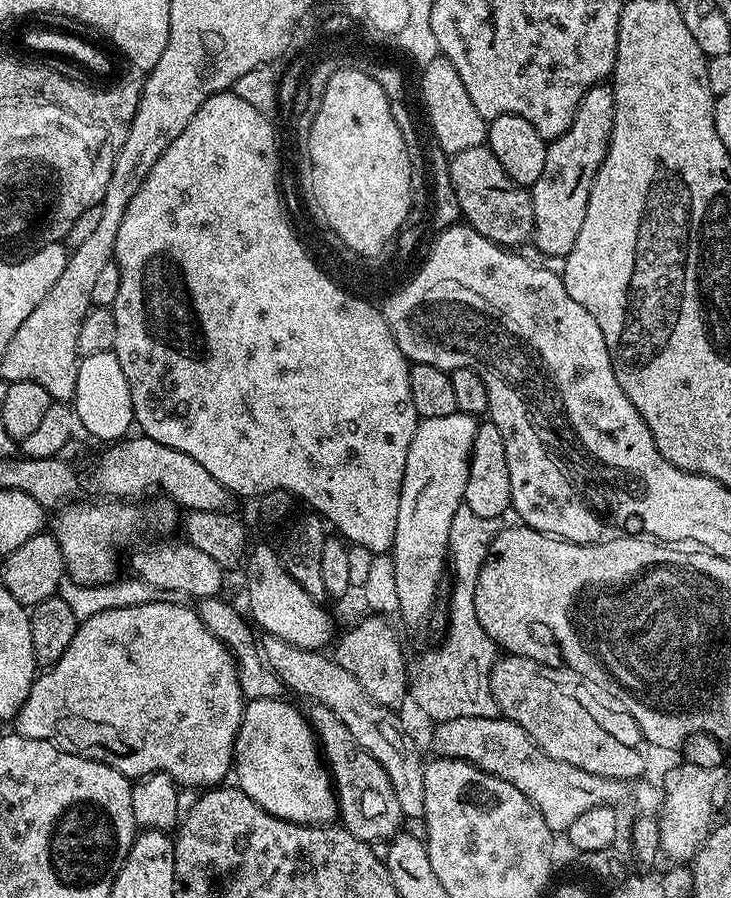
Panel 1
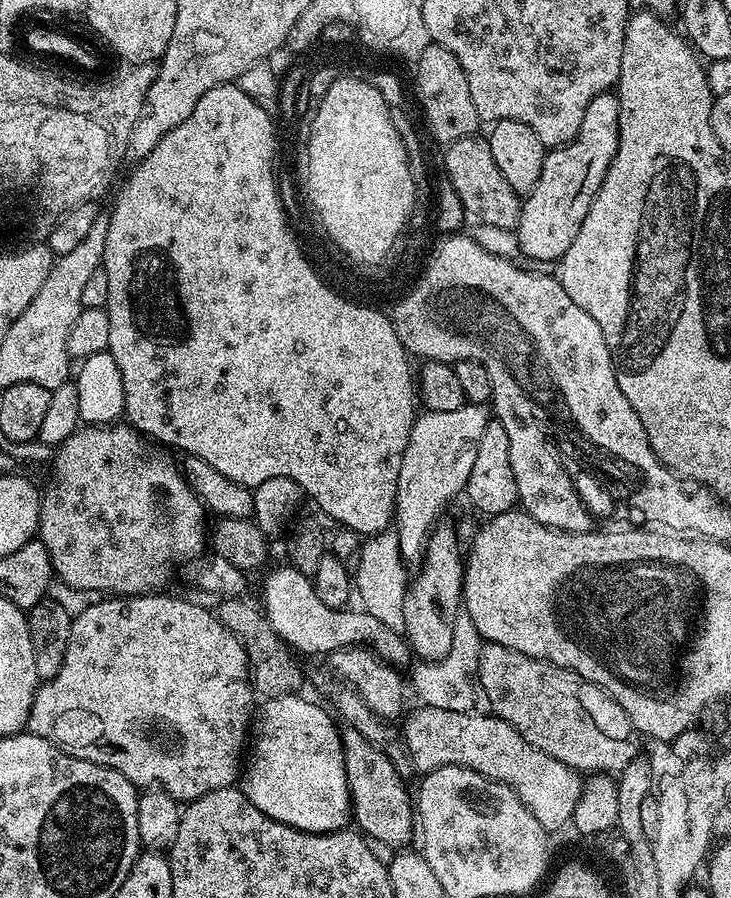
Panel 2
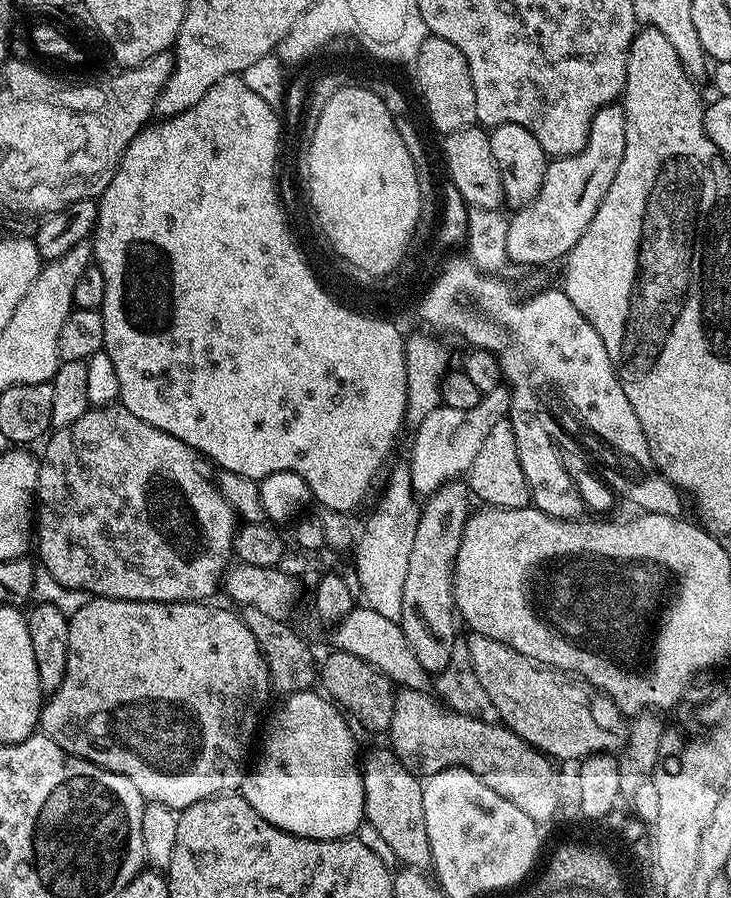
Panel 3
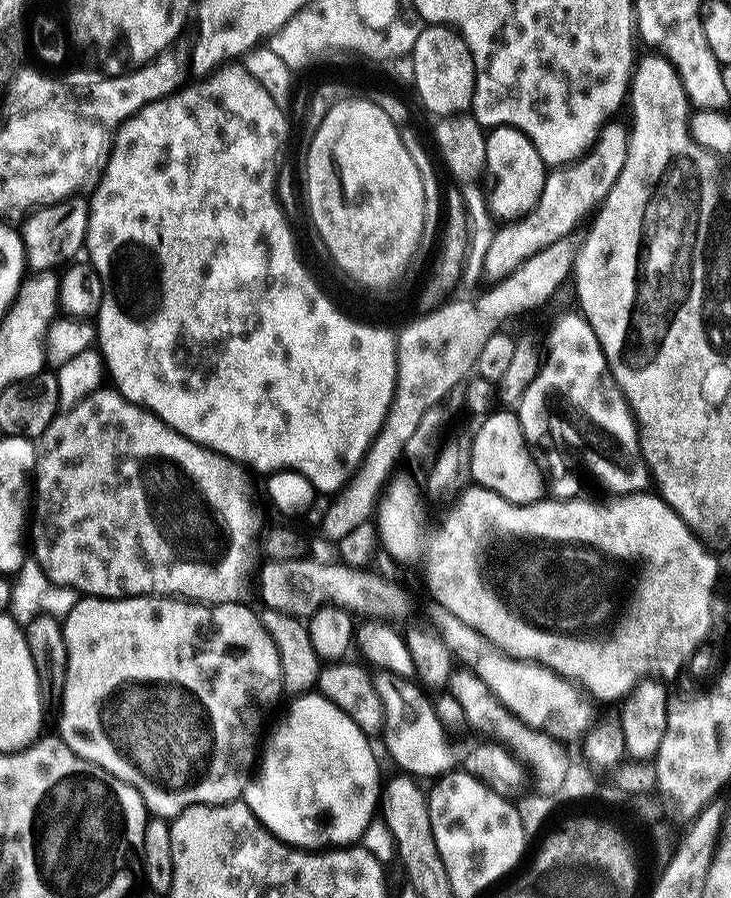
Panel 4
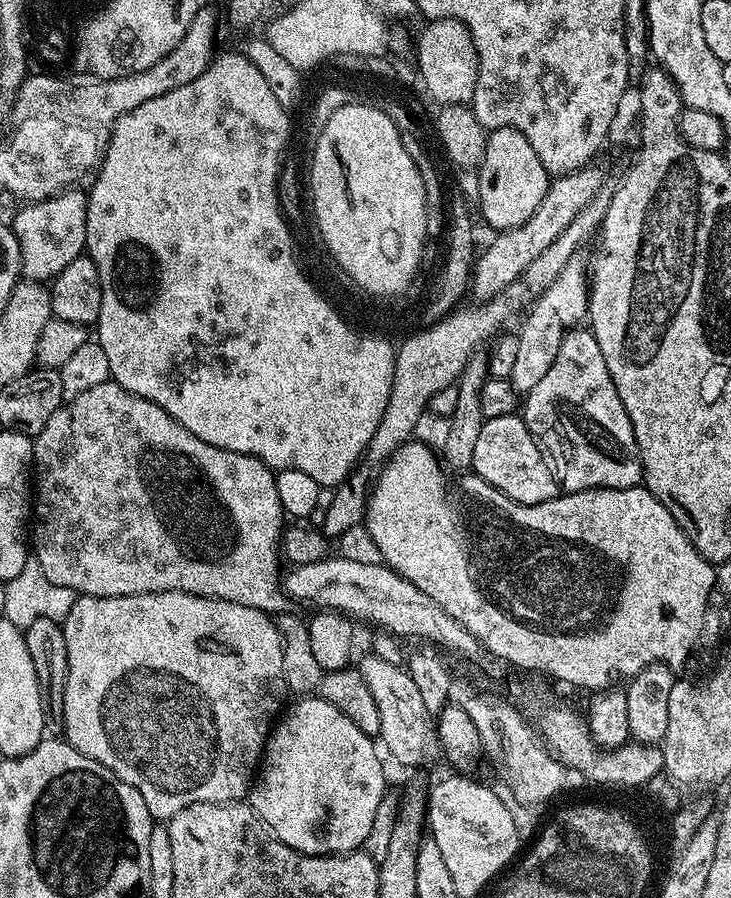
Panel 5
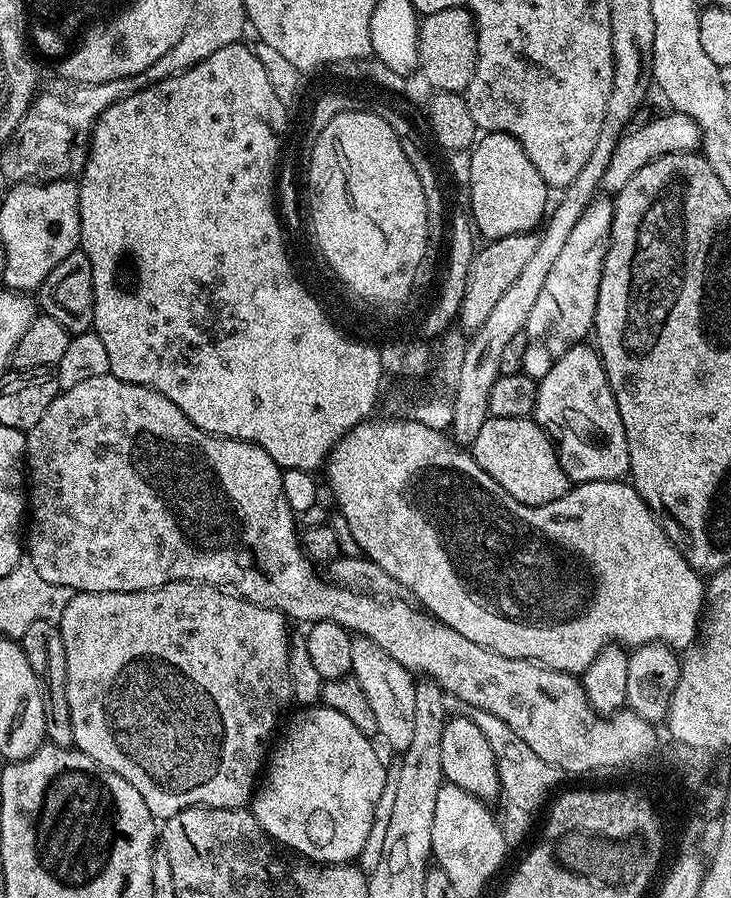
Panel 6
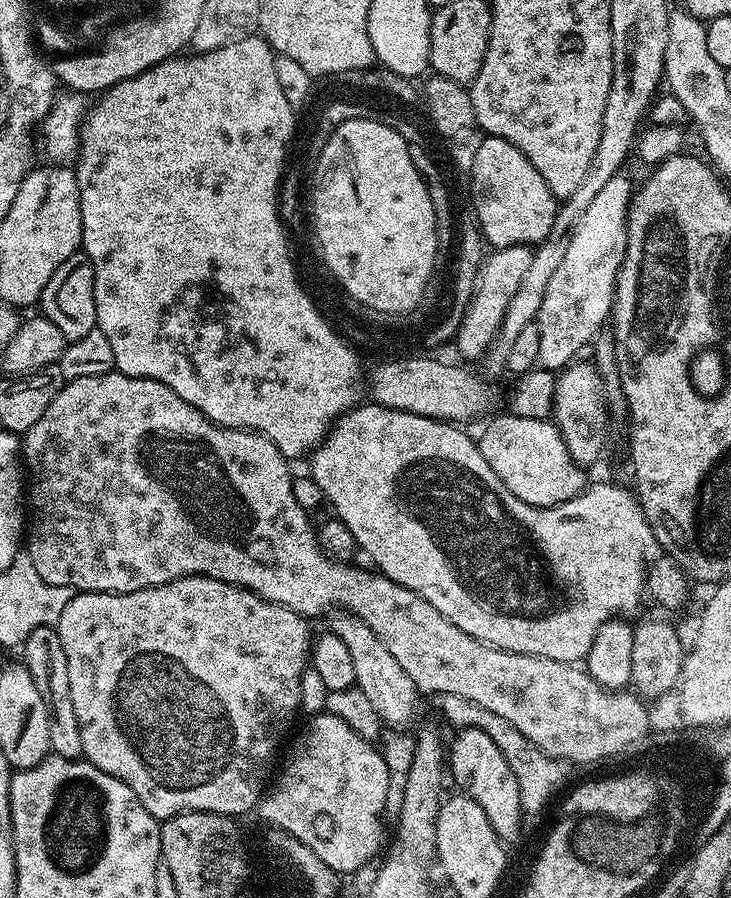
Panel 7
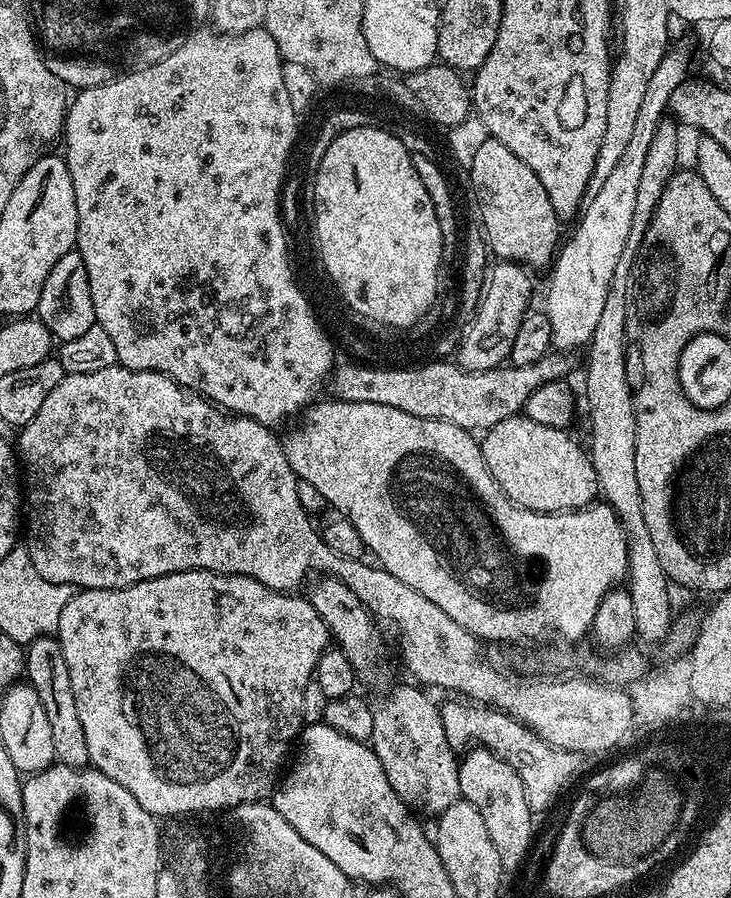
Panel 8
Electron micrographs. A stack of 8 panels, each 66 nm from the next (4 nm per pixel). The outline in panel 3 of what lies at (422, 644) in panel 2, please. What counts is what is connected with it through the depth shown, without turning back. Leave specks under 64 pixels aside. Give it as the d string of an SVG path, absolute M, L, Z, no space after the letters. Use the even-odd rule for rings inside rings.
M460 478L433 492L423 501L417 532L410 546L399 625L402 634L406 634L406 642L410 642L410 650L414 650L428 674L439 674L447 666L457 643L458 613L452 593L452 571L456 569L456 555L470 515L468 500L470 489Z

